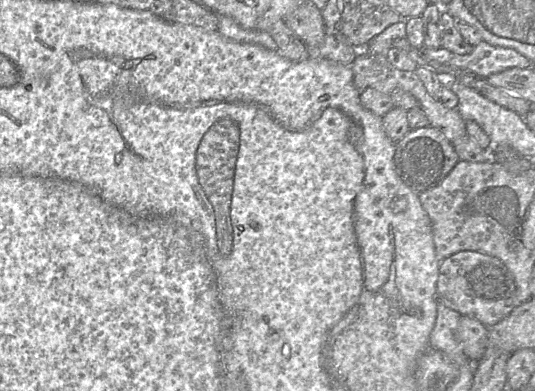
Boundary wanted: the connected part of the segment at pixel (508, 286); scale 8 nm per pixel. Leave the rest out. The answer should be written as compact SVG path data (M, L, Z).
M459 251L441 260L436 290L438 301L461 316L479 320L486 327L497 324L519 305L514 277L505 264L476 251Z

